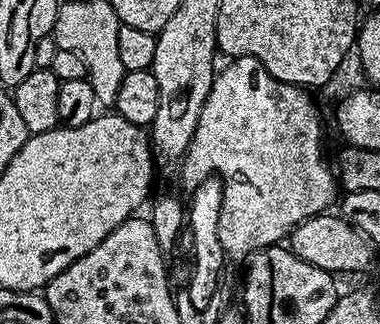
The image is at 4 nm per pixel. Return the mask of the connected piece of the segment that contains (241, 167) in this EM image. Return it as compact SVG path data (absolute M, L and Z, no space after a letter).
M234 58L221 66L199 115L193 142L179 162L181 182L194 188L207 177L217 175L223 185L218 234L226 259L248 259L267 246L284 243L293 230L316 214L326 213L338 201L339 182L335 170L325 163L321 147L321 114L309 99L310 91L277 82L254 58Z

